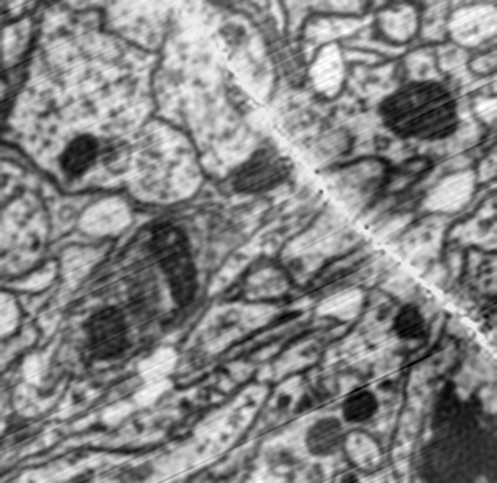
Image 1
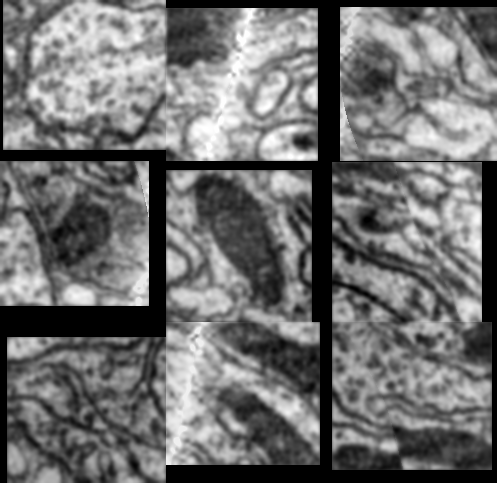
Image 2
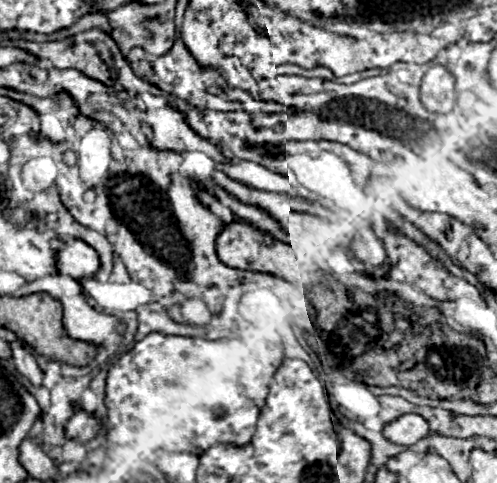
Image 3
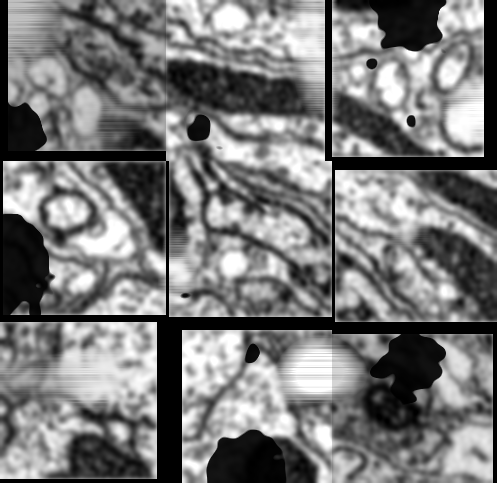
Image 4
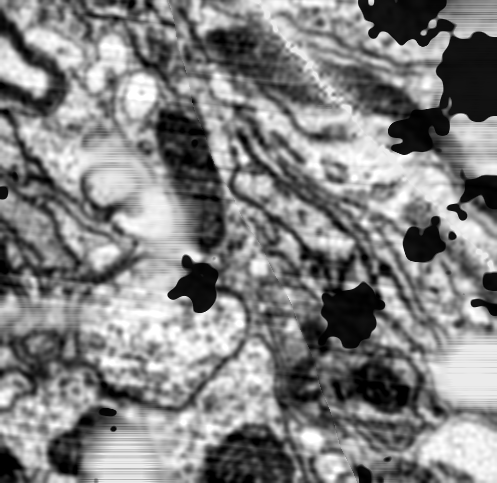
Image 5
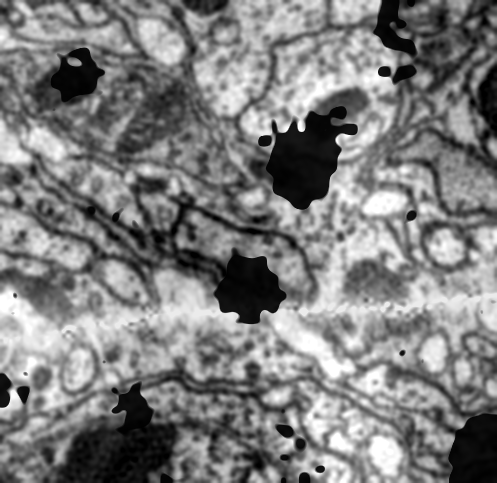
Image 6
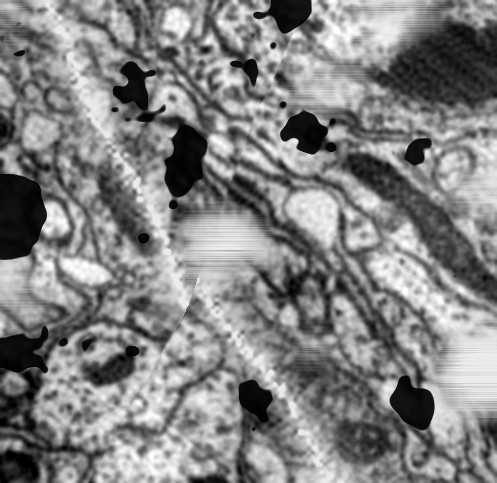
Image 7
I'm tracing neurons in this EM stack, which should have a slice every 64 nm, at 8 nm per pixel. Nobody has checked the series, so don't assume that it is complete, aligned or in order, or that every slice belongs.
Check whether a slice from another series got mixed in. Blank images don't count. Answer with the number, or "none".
none

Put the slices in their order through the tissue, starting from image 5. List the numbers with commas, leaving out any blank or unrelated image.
5, 4, 2, 3, 7, 6, 1

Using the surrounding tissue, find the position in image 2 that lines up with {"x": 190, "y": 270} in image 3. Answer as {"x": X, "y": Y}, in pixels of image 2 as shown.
{"x": 270, "y": 279}

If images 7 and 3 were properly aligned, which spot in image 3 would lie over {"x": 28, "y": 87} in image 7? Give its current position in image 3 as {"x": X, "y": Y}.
{"x": 10, "y": 134}

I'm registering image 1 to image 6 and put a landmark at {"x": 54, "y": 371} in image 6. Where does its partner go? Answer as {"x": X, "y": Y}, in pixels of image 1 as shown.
{"x": 353, "y": 469}

